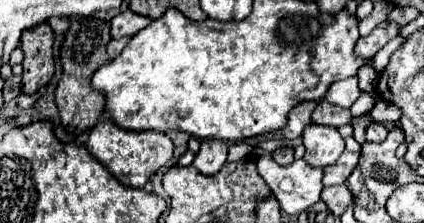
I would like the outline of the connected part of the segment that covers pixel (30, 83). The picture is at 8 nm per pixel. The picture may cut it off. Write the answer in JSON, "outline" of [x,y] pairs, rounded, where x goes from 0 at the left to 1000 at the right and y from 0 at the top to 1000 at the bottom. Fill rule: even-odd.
{"outline":[[[116,103],[59,130],[50,157],[50,220],[59,238],[50,408],[78,426],[97,390],[106,390],[130,327],[125,139]]]}

